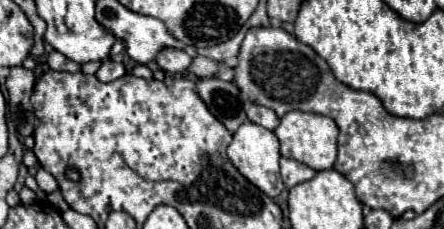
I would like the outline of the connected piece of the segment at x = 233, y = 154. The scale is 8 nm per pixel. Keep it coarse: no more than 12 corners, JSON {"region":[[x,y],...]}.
{"region":[[244,121],[228,157],[268,197],[286,185],[274,131]]}

